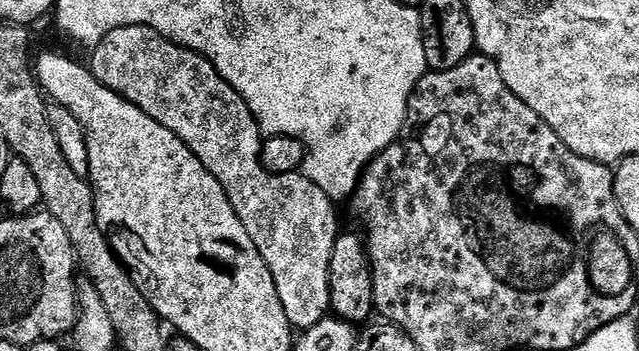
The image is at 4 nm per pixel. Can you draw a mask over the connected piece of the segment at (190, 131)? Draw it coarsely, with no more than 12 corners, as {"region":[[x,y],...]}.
{"region":[[145,26],[100,83],[222,184],[288,323],[330,310],[333,199],[261,165],[260,125],[198,52]]}

